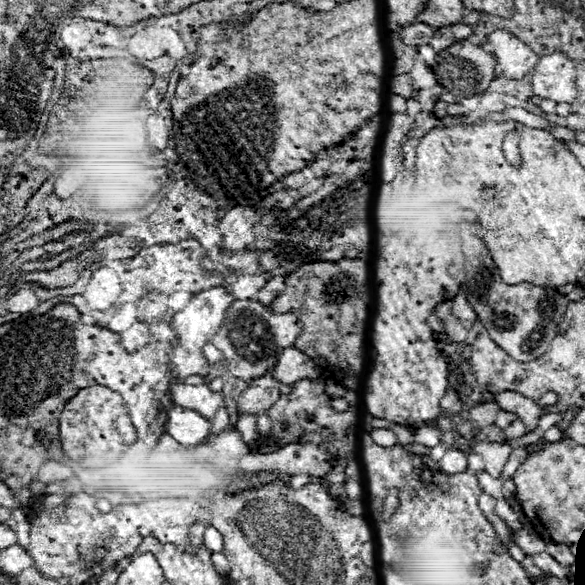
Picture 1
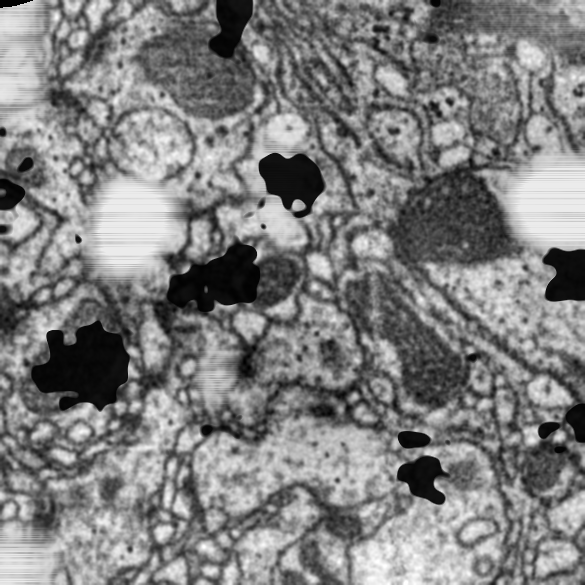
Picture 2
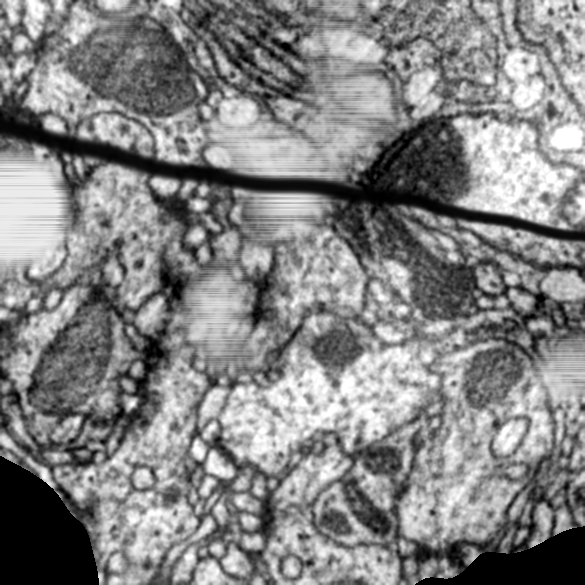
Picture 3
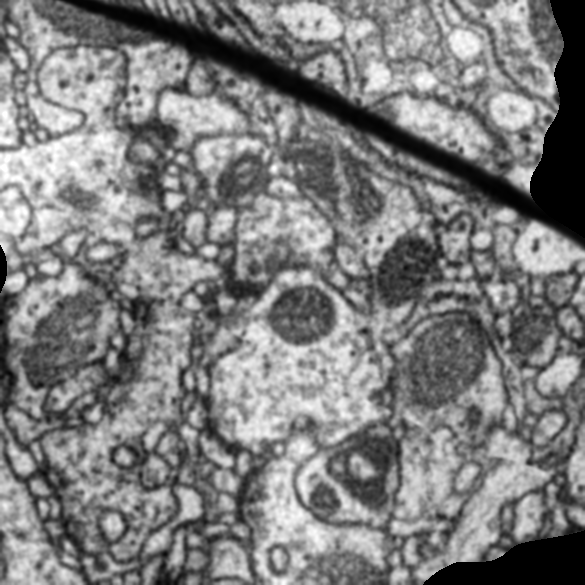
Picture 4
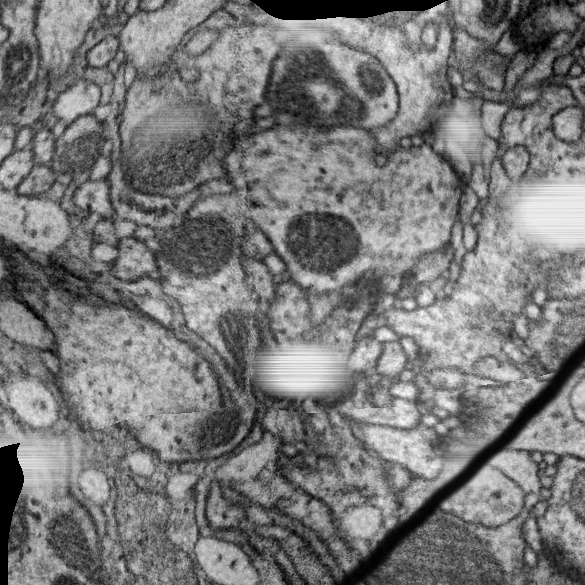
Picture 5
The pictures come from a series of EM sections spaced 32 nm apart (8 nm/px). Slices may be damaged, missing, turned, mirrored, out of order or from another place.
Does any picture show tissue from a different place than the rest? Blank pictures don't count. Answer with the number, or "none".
none

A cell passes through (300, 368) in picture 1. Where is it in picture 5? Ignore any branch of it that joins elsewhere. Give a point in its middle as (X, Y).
(367, 352)

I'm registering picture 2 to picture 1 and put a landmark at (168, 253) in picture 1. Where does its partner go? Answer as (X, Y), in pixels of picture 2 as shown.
(337, 185)

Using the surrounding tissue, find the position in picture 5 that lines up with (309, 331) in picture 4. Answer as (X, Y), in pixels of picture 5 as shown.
(322, 224)

